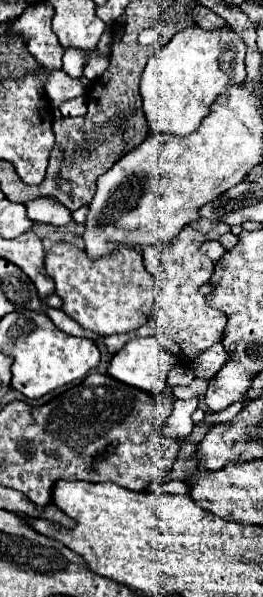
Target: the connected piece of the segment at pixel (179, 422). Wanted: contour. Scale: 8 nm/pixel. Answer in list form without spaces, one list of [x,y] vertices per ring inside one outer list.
[[[197,396],[191,398],[191,400],[175,400],[169,420],[159,428],[159,436],[167,436],[167,438],[185,438],[185,436],[189,436],[193,426],[195,426],[193,420],[191,420],[191,414],[195,412],[197,406],[199,406]]]

